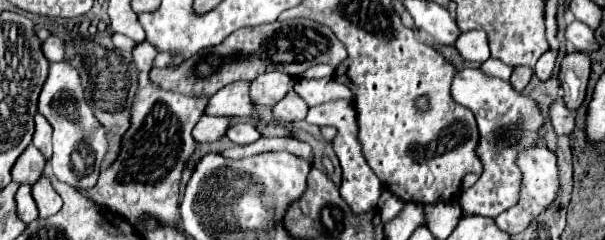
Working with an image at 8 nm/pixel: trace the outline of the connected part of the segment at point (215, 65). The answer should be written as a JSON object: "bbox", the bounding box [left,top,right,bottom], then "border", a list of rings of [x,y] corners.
{"bbox":[150,19,346,97],"border":[[[296,19],[286,23],[274,21],[270,25],[244,27],[240,31],[234,31],[220,45],[214,45],[196,53],[194,57],[186,59],[186,63],[178,67],[152,69],[150,79],[164,91],[212,97],[218,89],[222,89],[232,81],[240,81],[240,79],[252,81],[266,71],[276,69],[286,75],[298,77],[306,69],[320,63],[328,63],[330,67],[336,69],[344,59],[346,59],[346,49],[328,27],[318,25],[310,19]]]}

